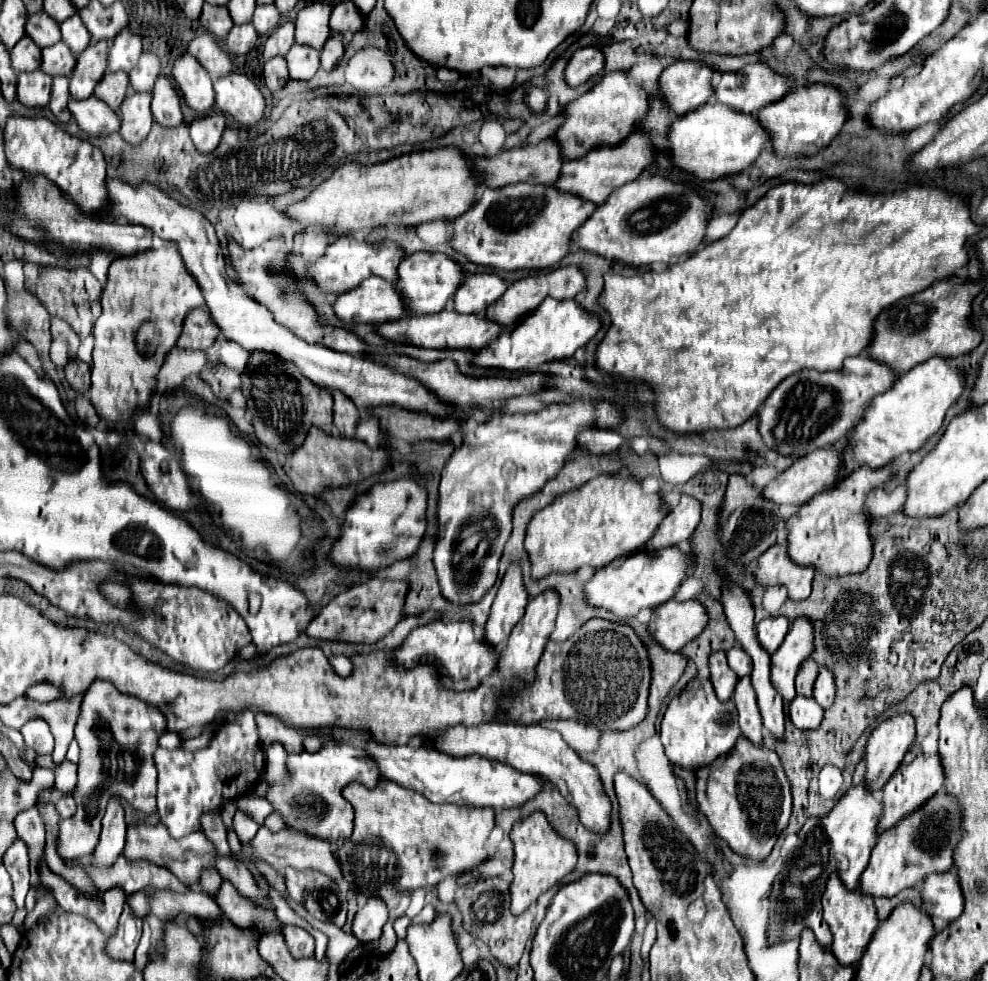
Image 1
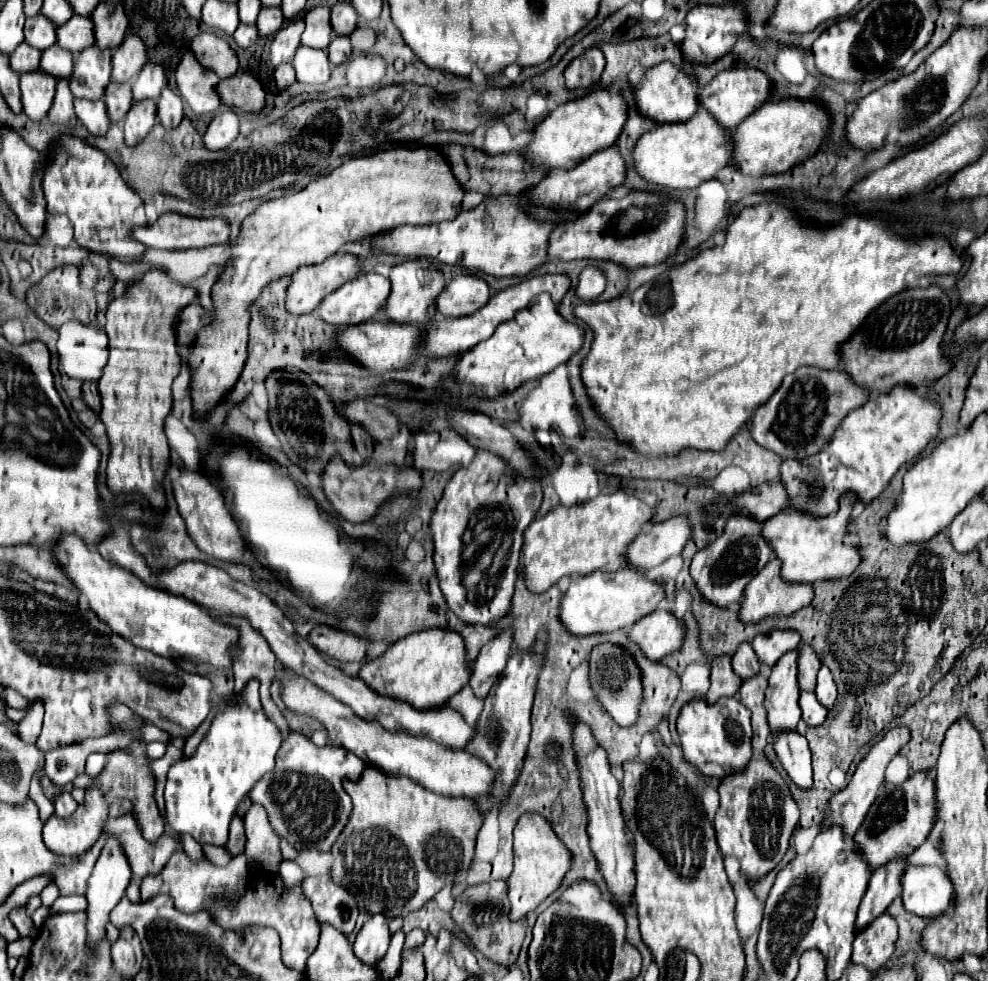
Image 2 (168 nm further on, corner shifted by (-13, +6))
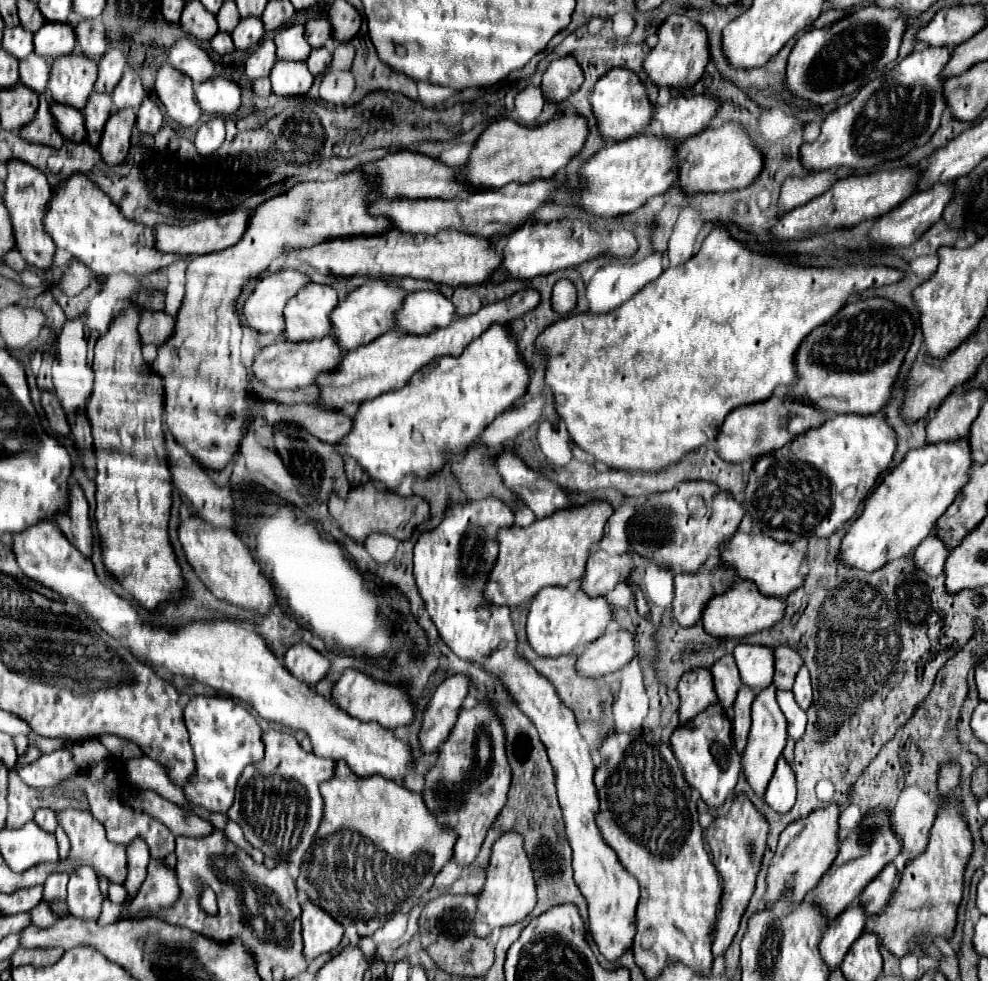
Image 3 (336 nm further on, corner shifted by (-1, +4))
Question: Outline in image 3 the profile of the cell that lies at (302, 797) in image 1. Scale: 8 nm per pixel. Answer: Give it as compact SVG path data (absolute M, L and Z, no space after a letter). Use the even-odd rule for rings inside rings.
M266 731L264 747L266 757L258 763L258 771L244 771L240 775L228 817L244 829L246 839L266 857L302 865L324 815L320 783L332 779L336 761L306 753L294 735L282 731Z

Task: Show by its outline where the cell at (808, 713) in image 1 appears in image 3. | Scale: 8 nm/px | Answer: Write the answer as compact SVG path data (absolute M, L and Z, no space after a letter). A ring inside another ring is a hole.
M778 691L778 705L788 721L788 737L798 741L806 731L806 711L796 703L792 691Z

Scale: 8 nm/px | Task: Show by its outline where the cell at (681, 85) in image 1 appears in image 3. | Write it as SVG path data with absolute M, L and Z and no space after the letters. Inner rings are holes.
M616 67L608 71L596 83L590 95L590 103L598 119L600 133L604 135L604 139L610 139L610 141L622 141L644 133L644 127L648 127L648 119L652 119L652 107L654 107L654 103L648 97L646 83L634 71L624 67Z

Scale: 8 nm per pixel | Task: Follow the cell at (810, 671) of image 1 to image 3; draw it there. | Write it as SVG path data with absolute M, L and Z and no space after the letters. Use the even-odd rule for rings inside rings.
M776 647L774 649L774 657L776 657L776 673L774 673L774 683L778 689L792 689L794 677L798 673L798 669L804 665L804 661L800 659L798 651L792 651L790 647Z

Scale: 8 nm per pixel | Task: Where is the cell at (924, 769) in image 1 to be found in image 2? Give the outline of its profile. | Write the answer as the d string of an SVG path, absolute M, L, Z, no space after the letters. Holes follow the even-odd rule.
M918 773L916 777L906 779L900 785L886 785L882 793L878 793L872 809L868 811L864 823L854 835L856 849L874 871L888 861L910 857L928 837L936 819L936 787L928 781L926 773Z

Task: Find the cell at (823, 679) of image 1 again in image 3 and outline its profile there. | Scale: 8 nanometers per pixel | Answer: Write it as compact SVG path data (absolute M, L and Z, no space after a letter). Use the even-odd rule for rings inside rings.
M800 667L792 693L794 693L794 697L802 709L808 709L812 705L812 685L810 685L808 667Z

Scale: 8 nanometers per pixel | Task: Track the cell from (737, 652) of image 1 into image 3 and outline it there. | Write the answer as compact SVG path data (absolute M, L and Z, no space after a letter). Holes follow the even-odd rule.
M724 655L722 659L718 659L712 667L712 677L714 677L714 687L716 687L716 695L718 701L724 709L732 707L736 691L740 689L740 673L736 667L736 661L732 659L732 655Z

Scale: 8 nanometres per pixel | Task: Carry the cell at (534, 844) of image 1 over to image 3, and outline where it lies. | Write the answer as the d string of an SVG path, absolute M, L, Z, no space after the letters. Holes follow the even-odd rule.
M506 831L492 847L488 879L478 897L478 911L474 917L474 933L486 937L492 929L502 925L512 925L524 919L536 907L536 881L532 863L528 863L528 853L524 851L524 837L518 831Z

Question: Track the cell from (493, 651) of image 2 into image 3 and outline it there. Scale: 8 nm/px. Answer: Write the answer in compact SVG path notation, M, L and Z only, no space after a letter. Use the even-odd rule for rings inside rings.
M452 675L438 685L426 713L420 731L420 743L424 751L434 751L450 735L450 729L456 723L456 717L462 709L462 703L468 695L472 679L466 675Z

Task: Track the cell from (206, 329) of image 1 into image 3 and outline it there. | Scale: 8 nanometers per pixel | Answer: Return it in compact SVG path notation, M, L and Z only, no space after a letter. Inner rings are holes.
M150 309L142 313L138 325L142 343L154 343L158 347L172 337L174 329L176 329L176 317L168 315L166 311L150 311Z

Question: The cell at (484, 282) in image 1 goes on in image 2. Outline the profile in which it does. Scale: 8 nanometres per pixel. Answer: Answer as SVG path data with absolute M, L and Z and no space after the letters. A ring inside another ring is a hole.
M474 275L454 277L436 297L436 311L444 317L464 317L490 299L488 285Z

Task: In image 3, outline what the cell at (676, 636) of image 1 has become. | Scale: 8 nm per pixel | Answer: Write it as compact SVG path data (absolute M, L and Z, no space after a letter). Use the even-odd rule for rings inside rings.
M626 629L608 631L580 653L576 669L588 677L614 673L636 657L636 647L638 641L634 633Z

